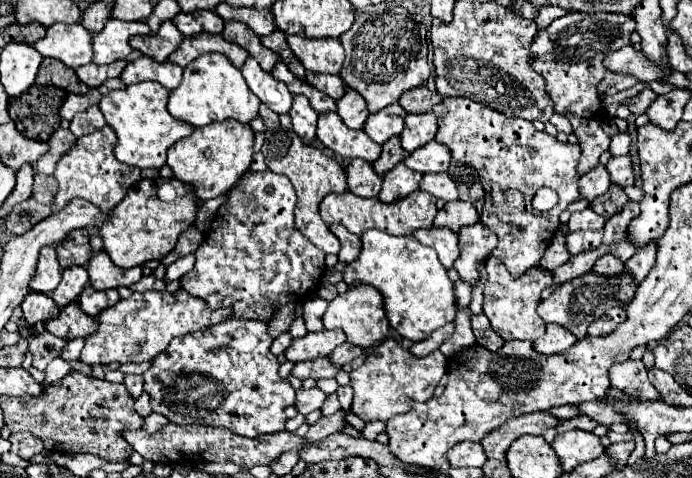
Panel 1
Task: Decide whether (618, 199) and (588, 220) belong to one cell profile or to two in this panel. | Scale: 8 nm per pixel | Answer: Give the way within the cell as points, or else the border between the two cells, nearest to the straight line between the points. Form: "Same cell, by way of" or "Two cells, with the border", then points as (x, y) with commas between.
Two cells, with the border (590, 206), (591, 209), (593, 209), (593, 211), (597, 213), (597, 215), (604, 217), (606, 220)

